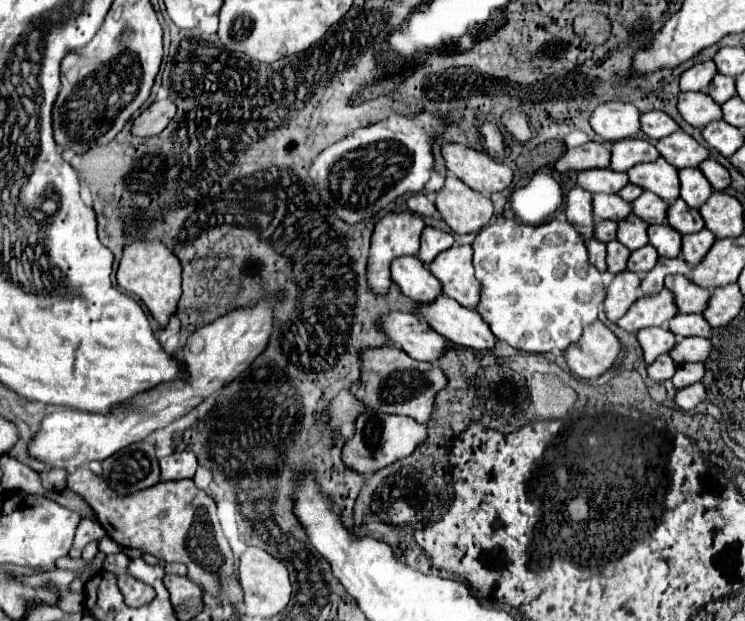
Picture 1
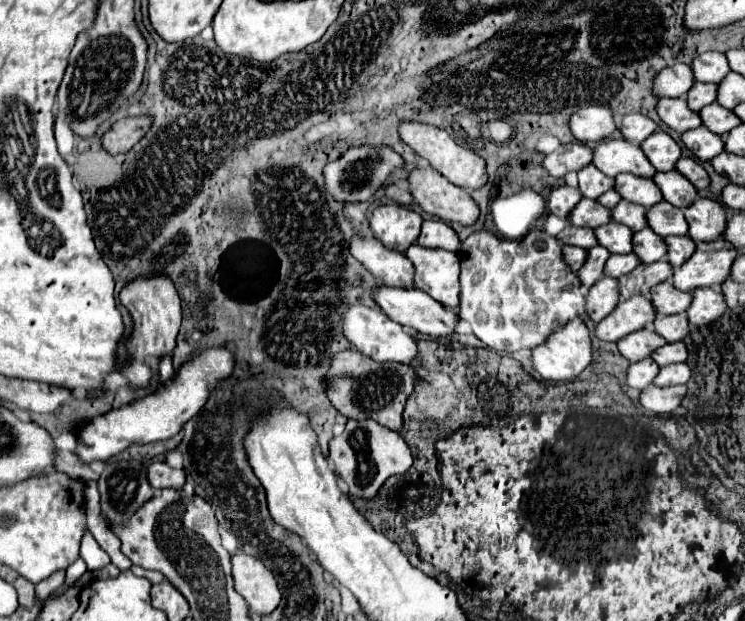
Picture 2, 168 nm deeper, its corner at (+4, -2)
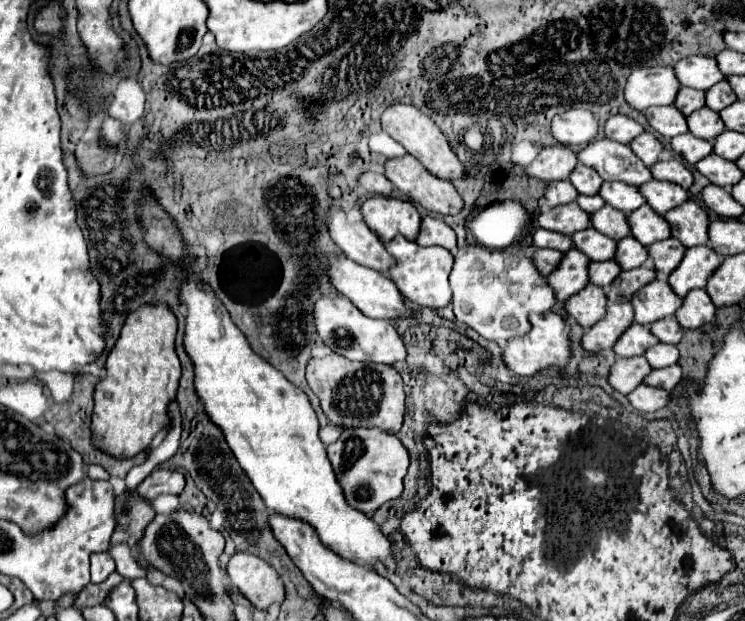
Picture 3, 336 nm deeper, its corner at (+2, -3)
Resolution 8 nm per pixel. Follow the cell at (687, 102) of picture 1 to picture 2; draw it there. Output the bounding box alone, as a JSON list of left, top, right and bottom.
[657,99,701,133]

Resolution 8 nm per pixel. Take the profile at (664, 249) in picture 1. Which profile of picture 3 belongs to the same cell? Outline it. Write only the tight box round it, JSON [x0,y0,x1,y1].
[615,236,649,270]

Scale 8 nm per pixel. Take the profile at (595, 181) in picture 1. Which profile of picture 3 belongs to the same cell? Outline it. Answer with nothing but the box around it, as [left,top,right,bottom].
[569,164,603,196]

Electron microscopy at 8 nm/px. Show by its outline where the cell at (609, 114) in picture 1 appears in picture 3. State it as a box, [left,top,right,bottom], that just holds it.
[551,108,599,146]

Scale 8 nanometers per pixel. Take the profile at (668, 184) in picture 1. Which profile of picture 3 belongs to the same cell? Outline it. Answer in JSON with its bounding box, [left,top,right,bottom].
[599,182,645,214]

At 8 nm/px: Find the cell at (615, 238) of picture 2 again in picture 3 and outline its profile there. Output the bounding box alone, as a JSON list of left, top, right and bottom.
[571,228,615,260]

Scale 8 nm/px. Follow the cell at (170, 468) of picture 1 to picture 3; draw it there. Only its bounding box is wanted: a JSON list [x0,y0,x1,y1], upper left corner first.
[137,470,185,500]

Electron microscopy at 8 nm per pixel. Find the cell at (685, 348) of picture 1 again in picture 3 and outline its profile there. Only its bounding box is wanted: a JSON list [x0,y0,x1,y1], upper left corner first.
[645,344,679,368]

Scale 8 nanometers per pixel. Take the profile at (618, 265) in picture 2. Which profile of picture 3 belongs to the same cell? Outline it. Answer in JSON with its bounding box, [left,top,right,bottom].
[589,260,621,288]

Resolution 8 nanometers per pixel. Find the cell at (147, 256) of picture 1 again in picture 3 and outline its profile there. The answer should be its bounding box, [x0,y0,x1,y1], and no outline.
[91,304,181,460]

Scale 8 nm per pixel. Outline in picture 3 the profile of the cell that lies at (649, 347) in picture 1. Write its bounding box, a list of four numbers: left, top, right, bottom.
[613,324,657,358]

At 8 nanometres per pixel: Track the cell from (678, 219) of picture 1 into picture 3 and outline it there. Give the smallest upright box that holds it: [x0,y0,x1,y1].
[627,204,671,246]

